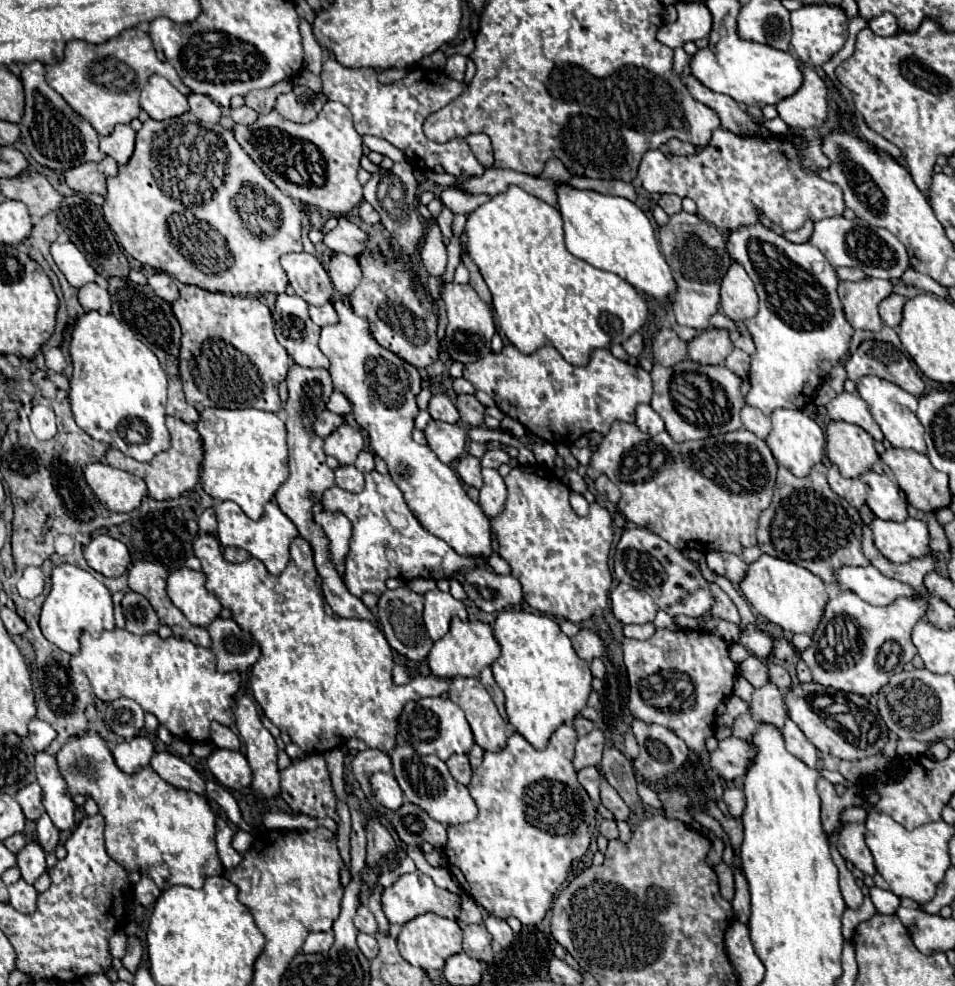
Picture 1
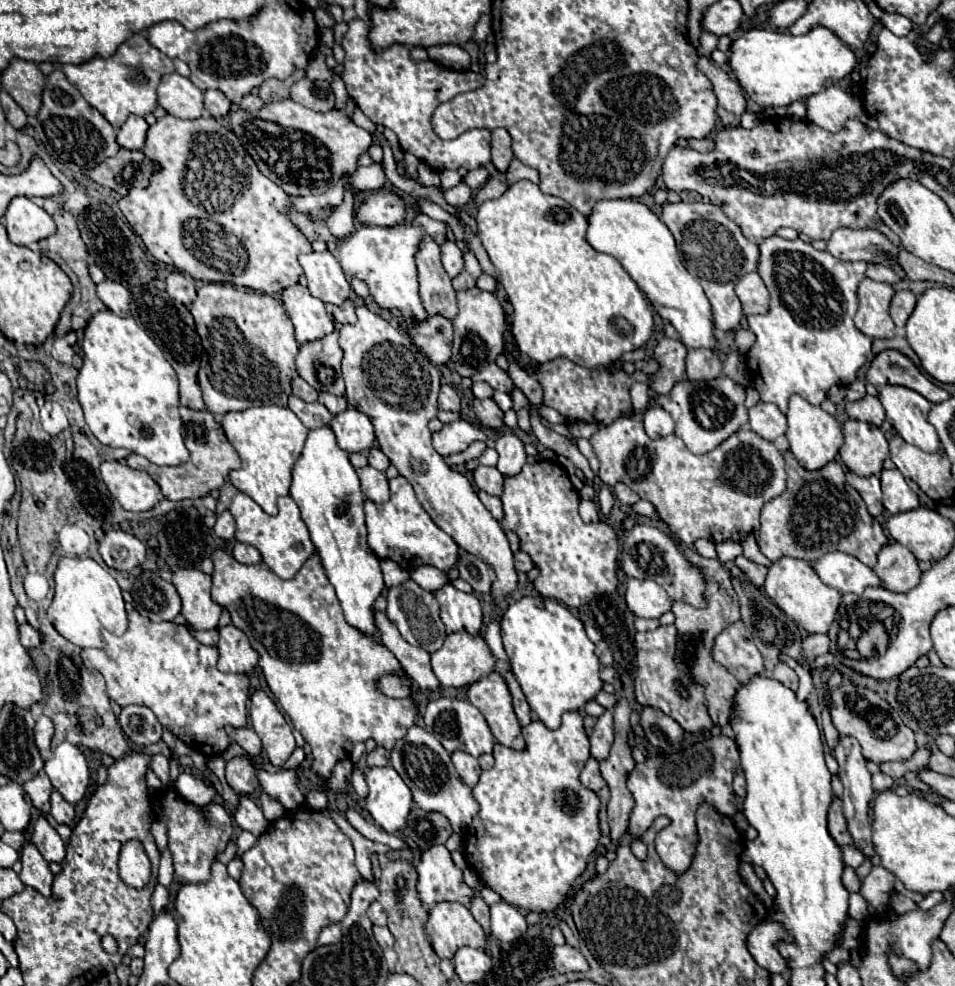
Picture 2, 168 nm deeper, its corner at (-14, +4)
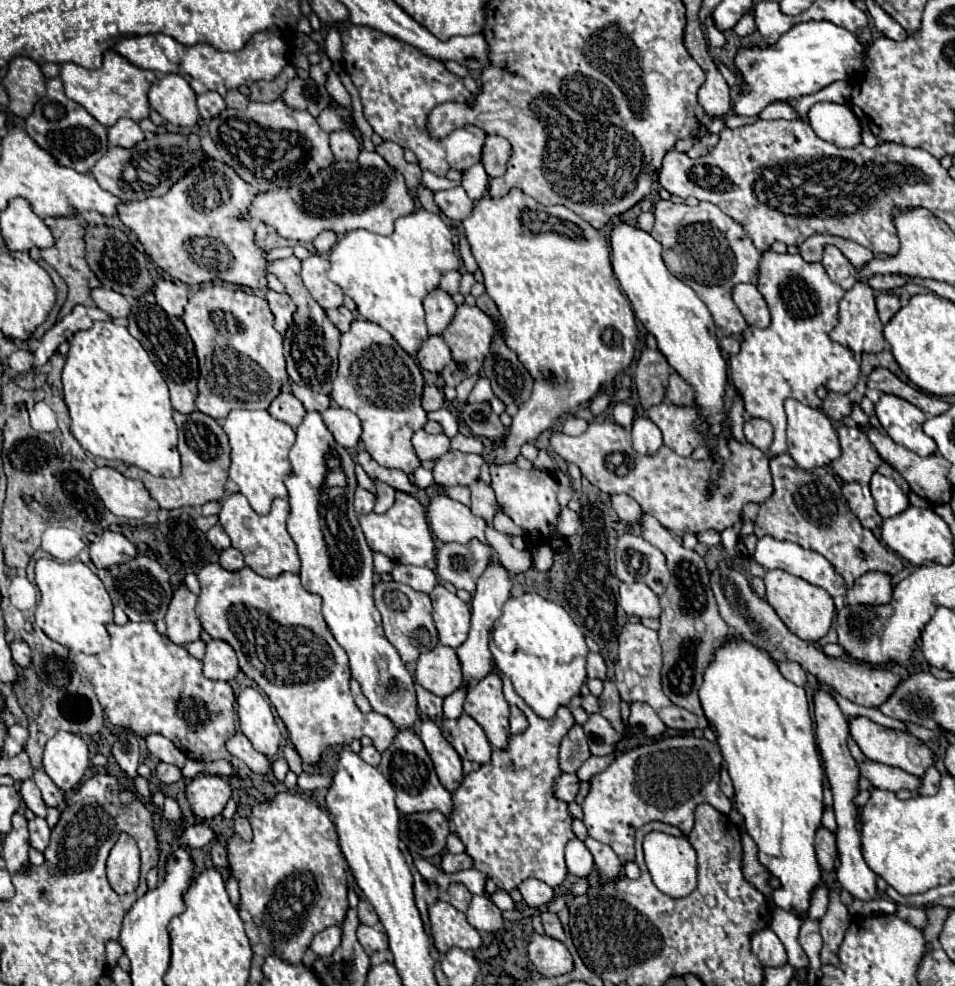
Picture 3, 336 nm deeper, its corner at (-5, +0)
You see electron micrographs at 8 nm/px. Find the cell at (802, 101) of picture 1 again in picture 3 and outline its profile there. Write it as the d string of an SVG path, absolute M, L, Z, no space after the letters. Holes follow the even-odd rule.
M817 102L809 108L809 124L815 134L839 148L853 148L861 142L859 122L847 104Z

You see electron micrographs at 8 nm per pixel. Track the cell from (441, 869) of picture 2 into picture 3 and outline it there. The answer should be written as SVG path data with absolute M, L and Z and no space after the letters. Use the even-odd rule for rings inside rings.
M443 854L439 862L439 870L445 874L453 874L465 868L471 868L473 860L467 854Z

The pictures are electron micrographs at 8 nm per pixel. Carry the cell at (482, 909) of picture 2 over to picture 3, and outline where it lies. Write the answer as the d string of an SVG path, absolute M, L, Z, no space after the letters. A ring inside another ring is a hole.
M449 884L447 888L447 896L449 902L459 910L459 912L467 912L467 906L471 904L471 892L463 886L463 884Z

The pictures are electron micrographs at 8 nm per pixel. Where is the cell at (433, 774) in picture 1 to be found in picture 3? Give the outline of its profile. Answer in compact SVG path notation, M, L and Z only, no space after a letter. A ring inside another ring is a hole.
M401 730L393 744L381 754L379 764L381 774L391 782L395 790L395 804L403 814L413 812L427 812L427 810L439 810L445 818L451 816L451 810L455 808L455 802L451 802L451 792L443 790L443 784L439 782L435 774L435 766L421 742L421 738L413 730Z

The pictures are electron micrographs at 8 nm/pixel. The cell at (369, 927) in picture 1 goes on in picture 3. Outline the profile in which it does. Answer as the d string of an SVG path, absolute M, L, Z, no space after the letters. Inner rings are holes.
M361 898L361 900L359 900L357 912L359 912L359 920L361 920L361 924L365 924L365 926L375 926L375 924L379 922L379 916L375 914L373 906L371 906L365 898Z

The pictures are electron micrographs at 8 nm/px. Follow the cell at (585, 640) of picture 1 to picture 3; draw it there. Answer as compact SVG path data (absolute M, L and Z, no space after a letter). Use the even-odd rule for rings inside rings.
M589 652L589 656L587 656L587 676L605 680L605 672L607 672L607 666L603 662L603 656L599 652Z

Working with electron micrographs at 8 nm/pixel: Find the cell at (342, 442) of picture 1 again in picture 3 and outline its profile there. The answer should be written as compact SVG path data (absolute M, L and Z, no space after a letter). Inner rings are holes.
M331 406L321 416L323 416L323 422L329 428L329 432L333 434L337 444L341 444L343 448L357 446L359 436L361 436L361 422L353 412L339 408L339 406Z

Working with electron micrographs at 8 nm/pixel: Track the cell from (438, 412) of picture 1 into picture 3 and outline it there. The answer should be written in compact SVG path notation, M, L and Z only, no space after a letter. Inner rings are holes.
M425 386L423 388L423 408L427 412L431 410L439 410L445 406L445 398L443 398L443 392L437 388L437 386Z

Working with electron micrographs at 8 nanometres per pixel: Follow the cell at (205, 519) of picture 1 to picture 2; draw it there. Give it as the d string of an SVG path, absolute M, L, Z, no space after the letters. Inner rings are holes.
M226 510L218 516L216 520L216 526L214 526L214 534L222 540L232 540L234 538L234 530L236 530L236 524L234 524L234 518L232 514Z

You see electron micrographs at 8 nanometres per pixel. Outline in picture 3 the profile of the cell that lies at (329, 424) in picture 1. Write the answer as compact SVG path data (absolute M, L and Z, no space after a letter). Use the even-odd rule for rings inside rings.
M281 392L269 406L269 414L277 420L287 422L291 428L297 428L299 422L303 422L303 414L307 414L307 410L303 408L303 404L287 392Z

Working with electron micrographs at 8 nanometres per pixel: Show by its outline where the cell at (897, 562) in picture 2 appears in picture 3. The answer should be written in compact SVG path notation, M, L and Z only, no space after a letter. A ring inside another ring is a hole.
M867 572L855 580L847 594L849 604L887 604L893 596L893 584L889 574Z

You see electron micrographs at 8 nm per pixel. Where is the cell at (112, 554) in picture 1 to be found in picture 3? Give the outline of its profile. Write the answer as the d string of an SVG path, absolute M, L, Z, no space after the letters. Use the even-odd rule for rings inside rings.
M105 530L99 542L91 544L91 560L97 568L111 568L123 562L131 562L137 556L137 548L123 536Z

